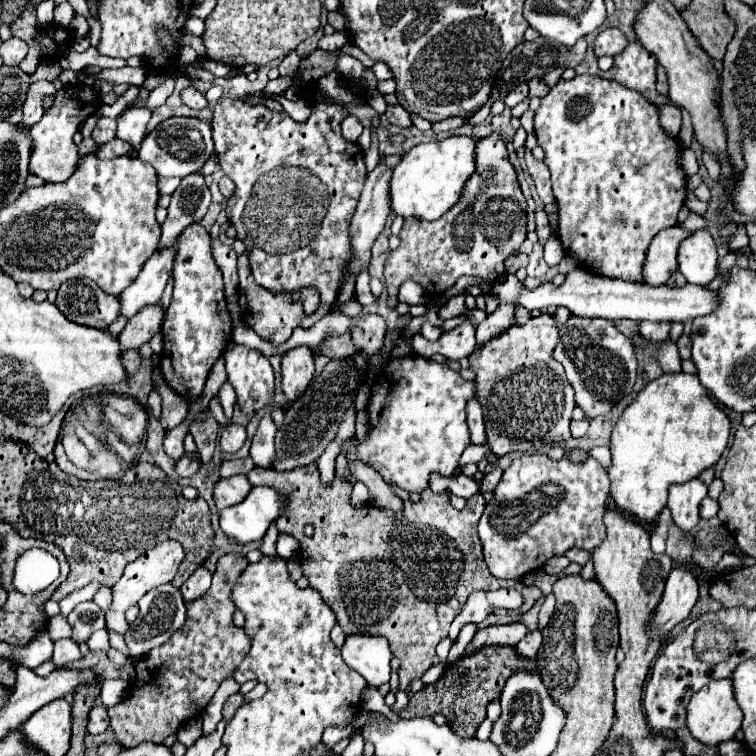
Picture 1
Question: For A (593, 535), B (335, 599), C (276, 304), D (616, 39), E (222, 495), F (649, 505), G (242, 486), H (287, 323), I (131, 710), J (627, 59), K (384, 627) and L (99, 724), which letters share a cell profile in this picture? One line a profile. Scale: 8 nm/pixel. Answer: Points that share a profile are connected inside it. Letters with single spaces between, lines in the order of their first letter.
A
B K
C H
D
E G
F
I
J
L

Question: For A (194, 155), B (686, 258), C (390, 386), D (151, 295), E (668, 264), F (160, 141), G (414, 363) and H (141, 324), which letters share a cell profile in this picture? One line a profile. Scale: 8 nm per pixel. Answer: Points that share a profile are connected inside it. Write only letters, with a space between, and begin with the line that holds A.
A F
B
C G
D
E
H

